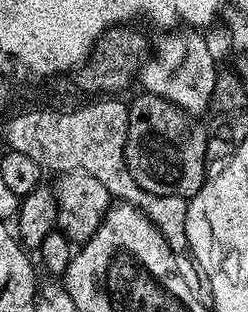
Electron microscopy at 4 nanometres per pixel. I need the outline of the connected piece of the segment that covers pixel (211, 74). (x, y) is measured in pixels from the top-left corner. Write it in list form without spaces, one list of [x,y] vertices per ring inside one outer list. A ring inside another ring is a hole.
[[[169,29],[162,35],[165,36],[154,47],[152,44],[151,54],[142,62],[139,72],[139,83],[141,79],[140,90],[165,99],[170,105],[177,107],[178,110],[184,112],[189,117],[194,117],[200,111],[208,112],[210,110],[211,89],[213,89],[219,72],[219,63],[218,60],[211,57],[211,53],[207,53],[204,34],[198,33],[193,29]]]

